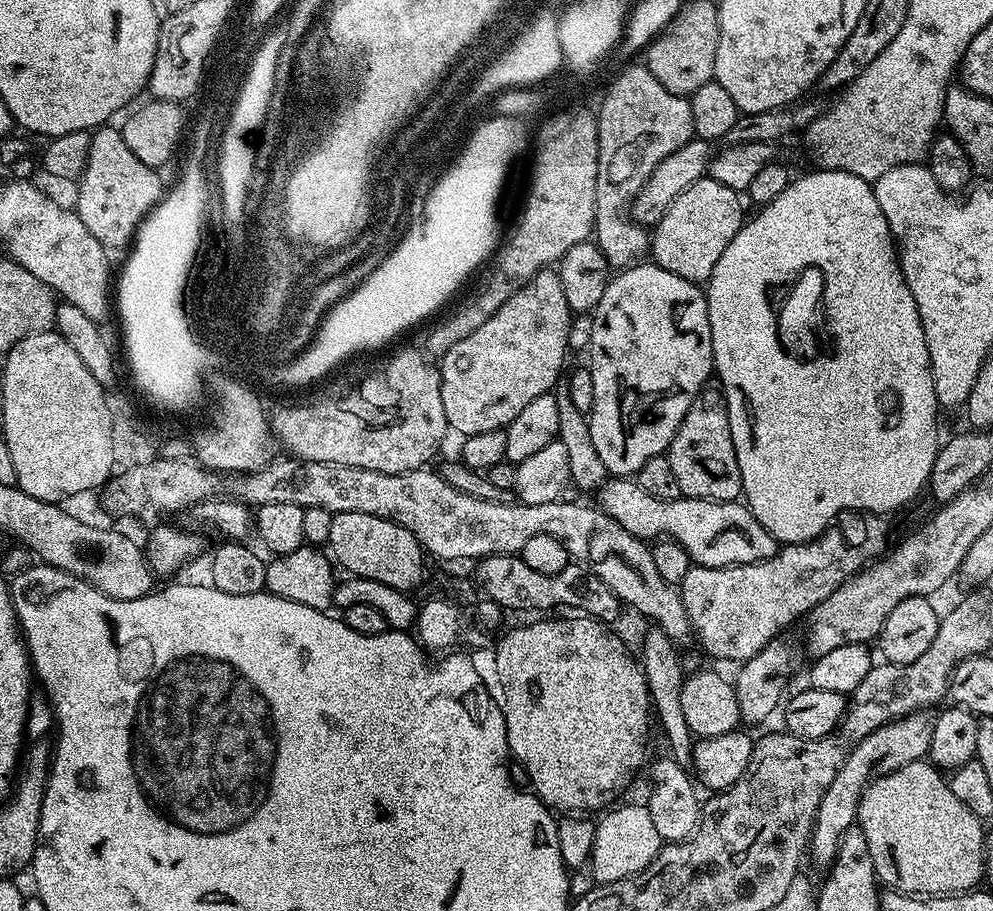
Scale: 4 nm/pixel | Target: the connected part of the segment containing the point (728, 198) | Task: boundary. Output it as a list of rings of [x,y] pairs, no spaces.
[[[711,178],[694,182],[670,202],[660,221],[651,229],[651,259],[662,266],[662,270],[678,274],[678,278],[703,285],[710,274],[714,274],[718,258],[722,258],[726,246],[734,242],[734,234],[738,234],[745,222],[743,203],[741,193],[730,190],[730,186],[722,186],[722,182]]]

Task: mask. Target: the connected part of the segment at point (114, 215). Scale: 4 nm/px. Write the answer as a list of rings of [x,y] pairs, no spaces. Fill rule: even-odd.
[[[101,126],[91,133],[88,141],[88,161],[78,181],[80,189],[76,192],[76,212],[80,215],[79,227],[85,233],[94,234],[94,238],[98,238],[98,242],[103,244],[105,249],[124,247],[127,249],[133,243],[145,217],[165,195],[166,184],[160,181],[161,173],[157,169],[146,166],[134,154],[134,150],[126,146],[126,138],[119,127],[108,127],[112,126]]]

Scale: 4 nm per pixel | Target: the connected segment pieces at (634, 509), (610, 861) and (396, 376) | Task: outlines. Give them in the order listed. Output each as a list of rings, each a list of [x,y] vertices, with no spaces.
[[[609,478],[598,489],[599,507],[618,526],[630,530],[630,534],[640,537],[645,542],[655,541],[664,537],[676,541],[686,550],[693,565],[702,568],[729,568],[732,564],[753,564],[768,560],[778,551],[778,542],[754,518],[752,511],[740,502],[725,502],[722,500],[694,500],[681,498],[679,500],[663,500],[654,498],[654,494],[646,494],[646,490],[638,487],[632,478]]]
[[[643,803],[624,804],[621,808],[615,808],[605,811],[601,815],[605,816],[596,824],[590,861],[593,881],[596,884],[618,882],[622,878],[638,874],[642,869],[650,866],[650,862],[660,853],[662,847],[653,819],[650,818],[648,809]]]
[[[404,348],[388,360],[377,376],[368,376],[357,392],[341,400],[324,400],[321,404],[300,404],[297,408],[280,408],[270,416],[272,435],[284,443],[285,453],[298,460],[342,462],[342,466],[358,466],[362,470],[378,470],[382,474],[402,474],[425,467],[428,459],[440,448],[450,429],[446,410],[442,410],[442,390],[437,365],[416,348]]]

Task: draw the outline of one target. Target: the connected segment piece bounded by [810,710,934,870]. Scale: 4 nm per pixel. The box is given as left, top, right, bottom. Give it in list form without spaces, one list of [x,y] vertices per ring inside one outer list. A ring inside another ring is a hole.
[[[921,710],[874,730],[874,734],[862,738],[862,742],[854,746],[854,750],[848,755],[838,774],[834,774],[834,782],[830,782],[818,806],[816,822],[812,826],[810,856],[812,852],[812,860],[821,870],[831,868],[838,854],[842,834],[846,834],[846,830],[857,823],[860,799],[864,791],[878,778],[894,770],[902,770],[902,766],[910,766],[910,762],[925,759],[930,750],[932,735],[934,735],[933,713]]]

